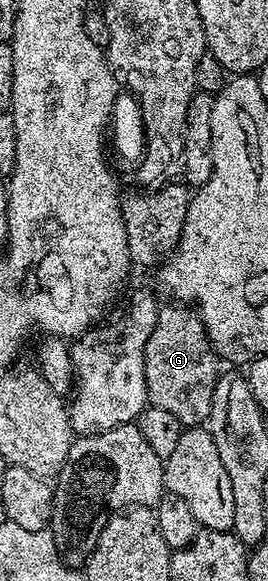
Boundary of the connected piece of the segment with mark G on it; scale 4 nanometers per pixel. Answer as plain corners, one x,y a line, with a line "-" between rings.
185,304
162,305
145,349
145,383
148,405
175,415
182,427
205,426
209,421
219,359
213,351
201,315

